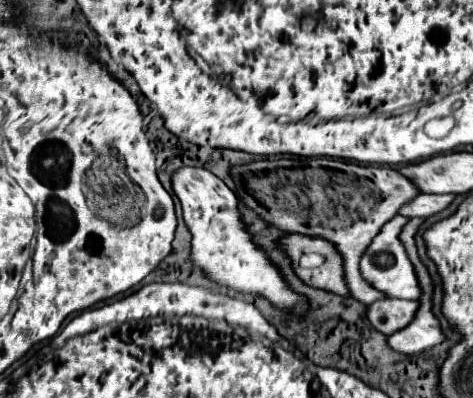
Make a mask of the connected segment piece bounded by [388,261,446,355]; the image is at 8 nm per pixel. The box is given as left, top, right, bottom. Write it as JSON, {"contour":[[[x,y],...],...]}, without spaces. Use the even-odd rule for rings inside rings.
{"contour":[[[412,261],[416,275],[420,279],[420,287],[424,291],[424,295],[420,297],[420,309],[416,313],[416,319],[402,331],[394,333],[388,337],[388,343],[394,351],[404,353],[404,355],[416,355],[420,351],[432,349],[440,343],[444,343],[446,335],[436,319],[436,315],[432,313],[432,279],[428,275],[428,269],[422,261]]]}

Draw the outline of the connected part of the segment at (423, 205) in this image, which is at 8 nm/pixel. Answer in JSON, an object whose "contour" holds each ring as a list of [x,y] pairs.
{"contour":[[[420,193],[416,199],[412,199],[410,203],[406,203],[400,209],[400,215],[406,217],[430,217],[436,215],[440,211],[444,211],[452,201],[454,201],[454,193],[446,193],[446,195],[436,195],[436,193]]]}

